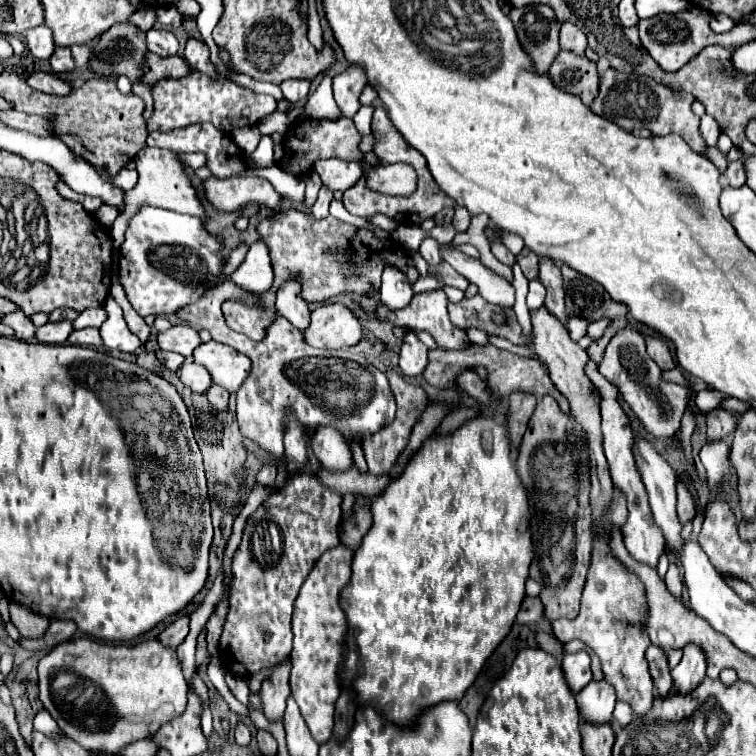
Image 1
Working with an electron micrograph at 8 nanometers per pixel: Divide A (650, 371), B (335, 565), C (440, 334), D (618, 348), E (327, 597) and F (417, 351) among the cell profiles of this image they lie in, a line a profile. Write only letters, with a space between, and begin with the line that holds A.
A D
B E
C
F

